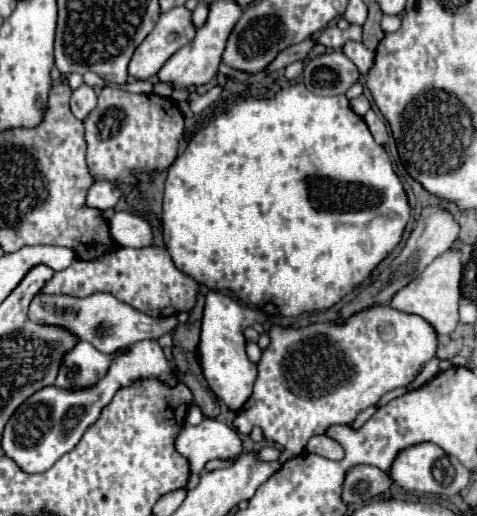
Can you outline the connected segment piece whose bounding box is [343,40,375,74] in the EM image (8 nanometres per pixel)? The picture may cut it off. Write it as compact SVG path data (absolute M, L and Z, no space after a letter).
M345 42L343 44L343 52L347 58L351 58L355 62L355 66L359 68L361 74L367 74L367 68L371 68L371 60L375 58L375 54L371 50L367 50L361 42Z

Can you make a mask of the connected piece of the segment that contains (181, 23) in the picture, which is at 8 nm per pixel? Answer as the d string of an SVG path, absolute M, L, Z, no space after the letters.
M185 6L161 14L151 34L135 50L129 62L129 76L137 80L157 76L159 68L183 48L183 44L191 42L191 36L195 36L195 26L191 24L191 12Z

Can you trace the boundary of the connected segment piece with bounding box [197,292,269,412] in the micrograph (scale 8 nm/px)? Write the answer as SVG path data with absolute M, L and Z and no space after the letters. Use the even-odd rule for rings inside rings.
M209 292L205 298L205 312L203 312L203 326L201 326L201 340L197 346L197 360L209 388L227 404L229 410L237 412L247 402L253 392L253 384L257 378L257 366L245 354L245 336L243 330L253 326L255 322L265 324L269 316L265 312L251 310L241 306L233 298L221 292ZM245 316L245 324L243 324Z

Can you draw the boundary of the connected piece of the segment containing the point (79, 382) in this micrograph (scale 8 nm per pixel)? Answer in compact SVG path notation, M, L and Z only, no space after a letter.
M79 340L61 360L61 368L55 380L55 386L59 388L87 388L87 384L95 384L103 372L107 372L107 364L111 364L111 354L101 354L91 344Z

